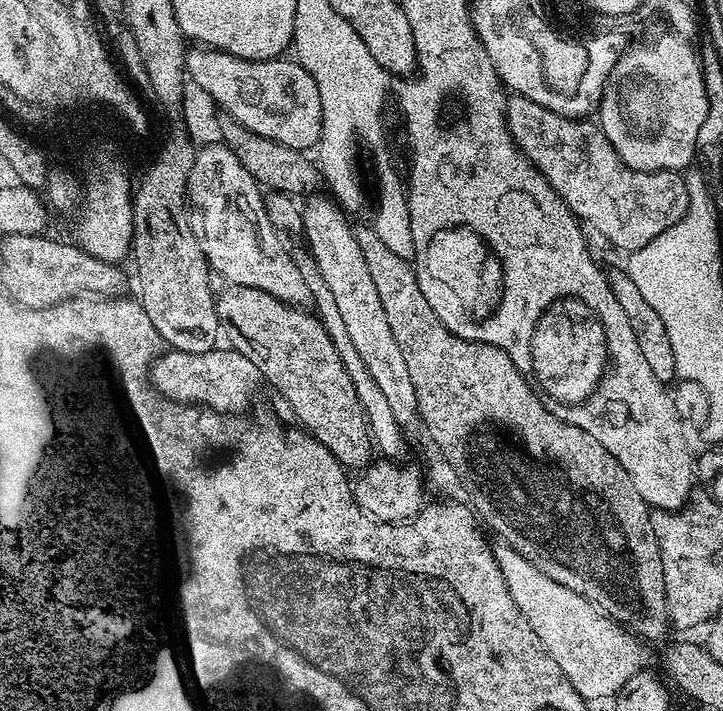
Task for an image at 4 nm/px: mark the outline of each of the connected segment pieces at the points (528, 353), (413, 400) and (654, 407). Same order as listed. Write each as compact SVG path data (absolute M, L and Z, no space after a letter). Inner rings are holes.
M558 292L548 304L542 306L542 312L536 314L532 322L532 342L512 361L521 372L531 373L534 380L536 375L535 383L542 389L543 395L553 396L557 405L566 406L566 398L568 404L571 400L580 403L582 398L584 405L588 394L592 400L594 394L600 393L605 376L616 365L616 350L612 350L610 332L604 322L606 318L602 318L600 310L590 306L584 298Z
M321 194L309 197L303 205L303 237L306 238L305 245L317 264L322 278L326 281L335 303L344 321L346 340L348 344L354 346L354 350L361 362L366 365L370 374L369 379L386 395L386 402L389 403L390 410L393 411L394 420L401 431L405 431L409 439L420 438L423 433L423 424L420 421L420 412L417 410L417 394L414 392L414 382L410 379L410 370L407 369L405 355L398 347L398 342L394 340L394 334L390 329L390 324L386 319L386 310L382 308L382 300L378 294L378 289L374 285L374 278L370 275L370 268L366 264L363 243L354 234L347 218L347 213L341 205L331 197L326 198Z
M655 376L652 380L644 382L644 388L638 390L638 400L632 400L632 410L624 410L624 412L632 412L628 426L612 422L612 420L594 420L594 422L586 422L583 419L579 421L579 426L586 426L586 434L590 434L598 442L602 442L602 446L606 446L606 450L610 454L614 454L614 458L622 466L622 470L626 470L626 474L630 474L630 482L634 482L638 494L642 494L644 501L648 503L649 509L659 510L662 512L675 512L684 507L693 495L692 478L694 479L694 452L688 449L688 436L684 433L684 420L680 417L680 412L676 409L676 400L667 392L669 390L666 384L659 381ZM618 426L618 436L612 436L612 428Z

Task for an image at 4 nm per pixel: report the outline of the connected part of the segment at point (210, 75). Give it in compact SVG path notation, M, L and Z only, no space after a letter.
M190 48L183 57L187 79L198 82L218 109L246 126L246 130L262 134L262 138L280 142L282 146L309 150L319 145L322 98L314 78L310 78L299 62L292 58L247 60L229 52L220 52L217 48Z

